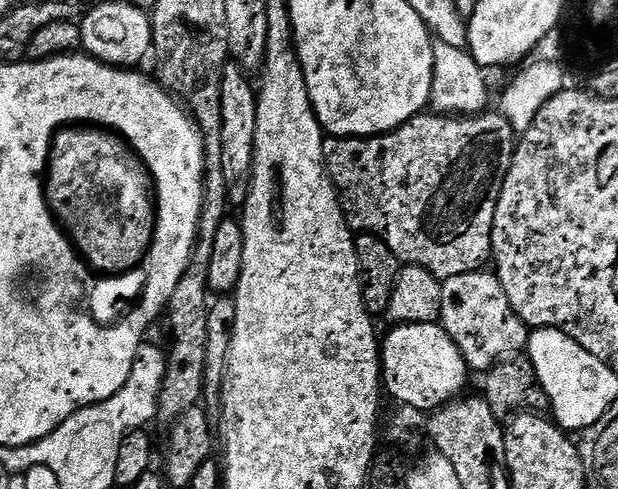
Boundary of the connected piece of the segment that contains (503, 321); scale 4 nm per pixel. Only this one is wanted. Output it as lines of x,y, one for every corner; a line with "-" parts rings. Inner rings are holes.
492,270
467,272
461,276
447,277
442,283
442,310
438,323
446,330
446,334
450,334
450,338
458,346
462,358
468,363
473,373
483,374
495,366
501,358
523,353
528,346
530,329
522,322
522,318
518,318
518,314
514,314
502,290
502,282

